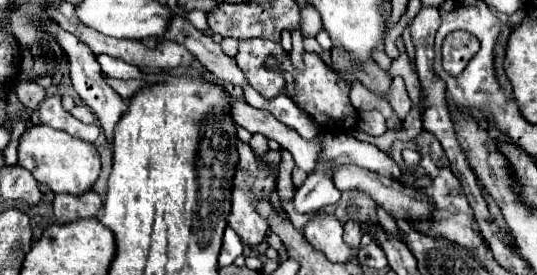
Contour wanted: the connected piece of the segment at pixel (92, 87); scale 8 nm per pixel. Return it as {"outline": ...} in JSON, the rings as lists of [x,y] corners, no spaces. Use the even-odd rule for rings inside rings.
{"outline":[[[49,19],[45,21],[45,29],[55,35],[55,39],[59,41],[59,45],[61,45],[63,51],[67,53],[69,63],[71,63],[71,83],[73,83],[77,95],[85,101],[85,105],[97,115],[99,125],[105,129],[107,141],[111,143],[113,127],[117,125],[117,121],[119,121],[121,115],[125,113],[127,103],[111,89],[111,85],[107,85],[107,79],[105,79],[105,75],[103,75],[103,71],[101,71],[101,67],[99,67],[99,63],[97,63],[97,57],[91,53],[91,49],[89,49],[83,41],[79,41],[79,39],[77,39],[75,35],[71,35],[71,33],[63,31],[57,23],[53,23],[53,21],[49,21]]]}

